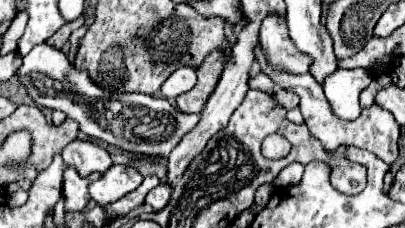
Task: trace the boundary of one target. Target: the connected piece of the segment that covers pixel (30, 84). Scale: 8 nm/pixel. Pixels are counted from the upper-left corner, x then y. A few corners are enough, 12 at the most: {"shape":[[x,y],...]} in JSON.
{"shape":[[36,46],[18,68],[36,104],[86,136],[170,156],[200,120],[166,98],[108,92]]}

